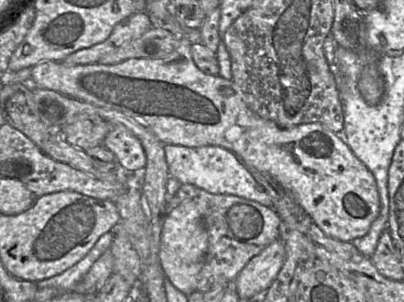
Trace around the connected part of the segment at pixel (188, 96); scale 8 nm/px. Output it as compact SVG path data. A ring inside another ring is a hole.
M177 37L176 49L159 59L131 58L116 64L66 65L46 60L31 67L30 84L59 92L91 105L117 110L148 128L164 145L187 147L220 146L233 152L247 167L268 176L287 190L327 236L353 242L366 235L381 210L377 184L372 172L353 153L345 139L320 123L282 128L252 112L232 80L207 75L194 63L191 37Z

